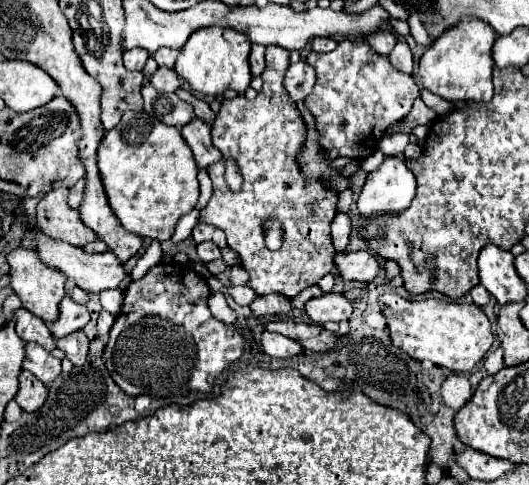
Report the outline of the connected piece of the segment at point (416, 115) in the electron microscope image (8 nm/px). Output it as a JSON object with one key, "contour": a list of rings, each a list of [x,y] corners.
{"contour":[[[418,98],[418,100],[414,102],[410,114],[408,114],[404,120],[400,120],[398,124],[390,126],[388,134],[398,134],[398,132],[410,134],[414,126],[420,126],[420,124],[426,124],[426,126],[428,126],[428,124],[432,124],[434,120],[436,120],[436,112],[434,112],[432,108],[428,108],[428,106]]]}

